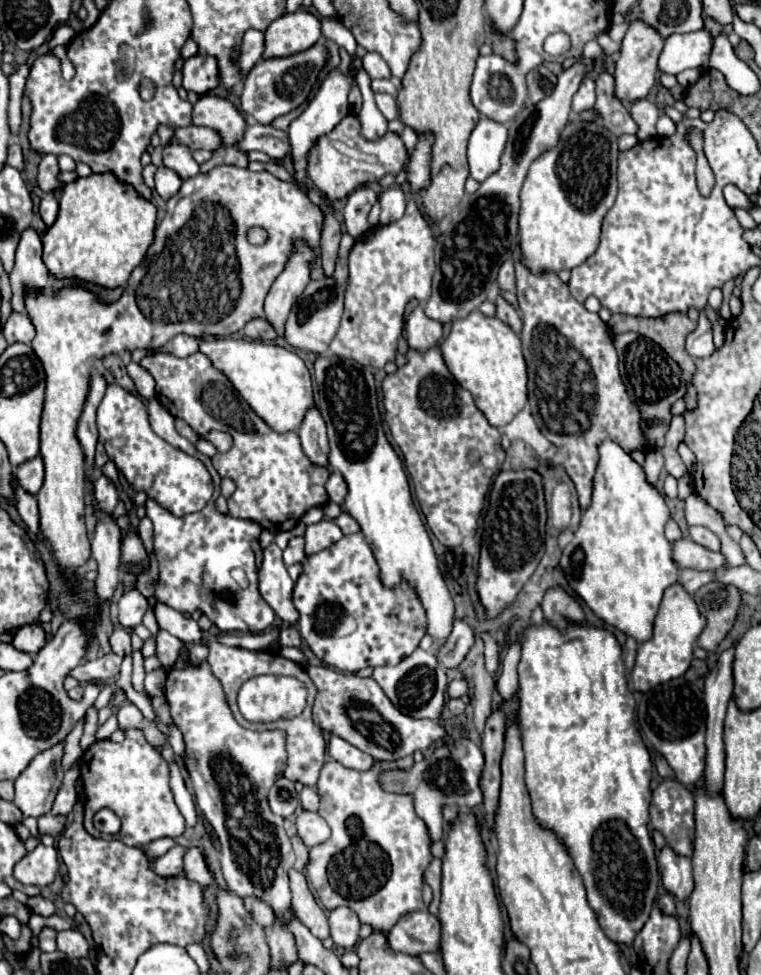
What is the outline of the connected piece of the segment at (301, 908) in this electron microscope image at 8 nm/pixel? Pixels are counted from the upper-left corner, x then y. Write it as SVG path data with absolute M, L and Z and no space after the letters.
M289 870L289 878L291 878L291 894L293 894L291 906L293 906L295 916L311 930L313 936L317 936L319 940L325 940L329 936L327 912L313 898L303 872Z

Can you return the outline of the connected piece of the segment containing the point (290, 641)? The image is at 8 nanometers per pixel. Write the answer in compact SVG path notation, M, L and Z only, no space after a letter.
M295 626L283 628L281 634L279 634L279 642L281 642L281 646L295 646L295 648L299 648L299 644L301 644L299 630Z

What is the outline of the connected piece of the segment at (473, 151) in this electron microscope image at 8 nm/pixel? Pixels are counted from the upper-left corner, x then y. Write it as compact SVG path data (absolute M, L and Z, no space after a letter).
M481 118L471 132L467 160L471 168L471 176L477 182L483 182L487 176L497 172L499 158L507 142L507 128L495 120Z

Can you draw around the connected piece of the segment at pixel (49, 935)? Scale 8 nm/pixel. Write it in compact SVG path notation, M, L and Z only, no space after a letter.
M45 928L45 930L41 930L39 932L39 950L41 952L55 952L57 950L57 946L55 946L55 936L57 936L57 932L55 930L51 930L51 928Z

